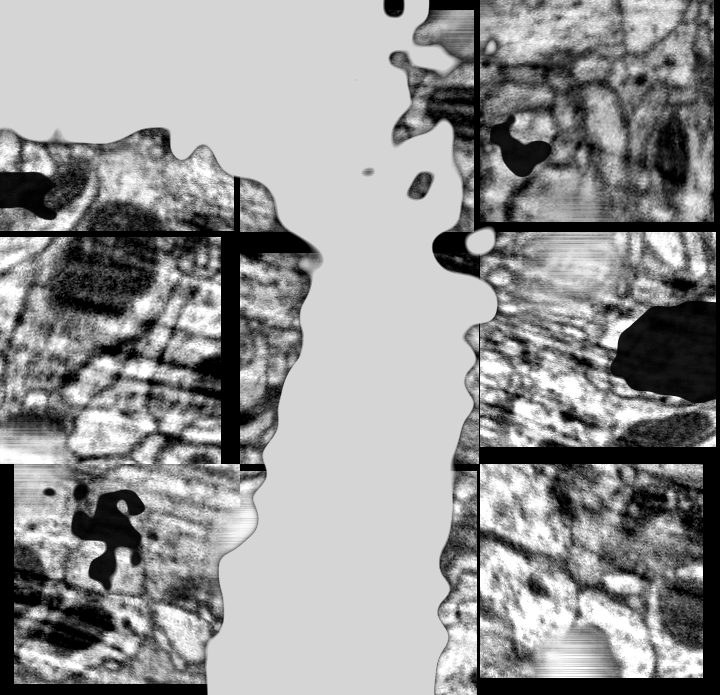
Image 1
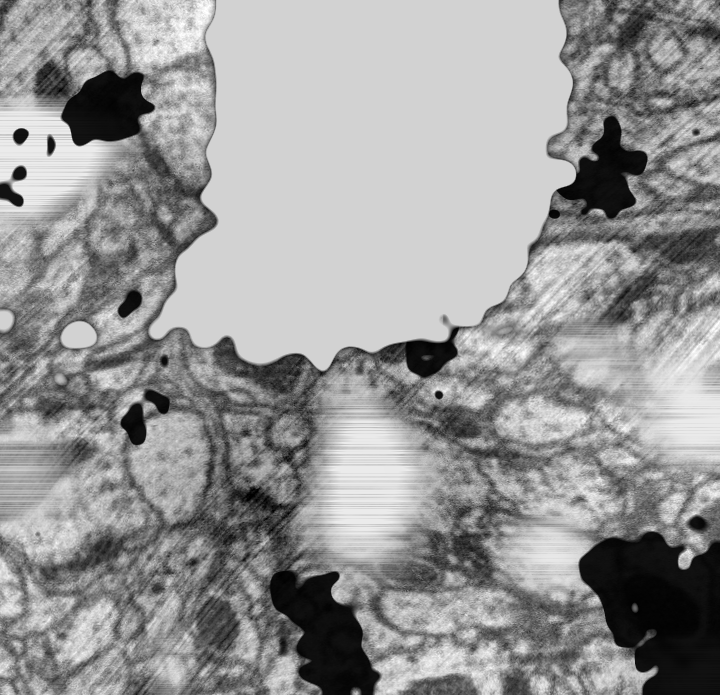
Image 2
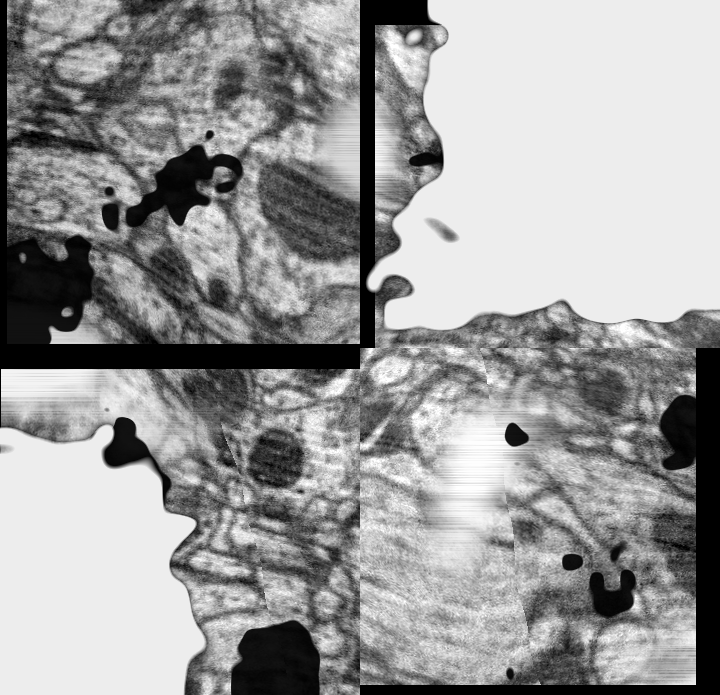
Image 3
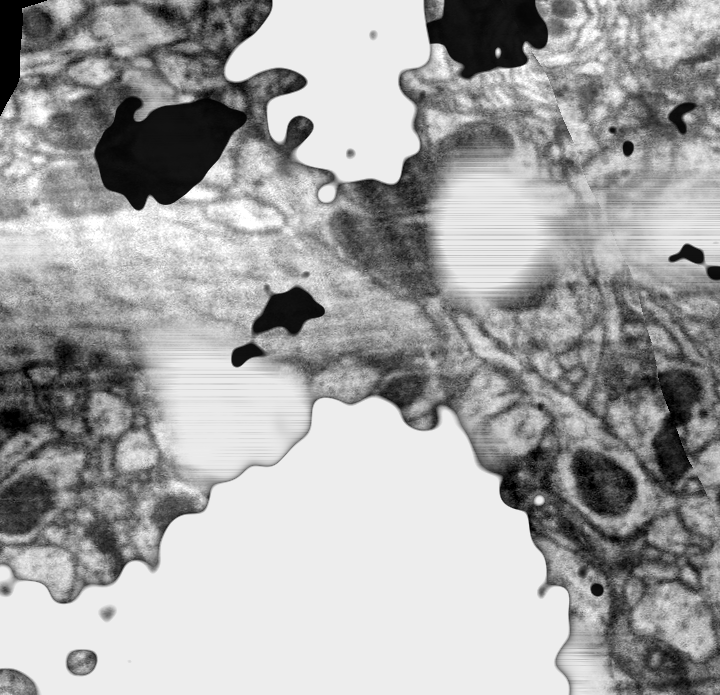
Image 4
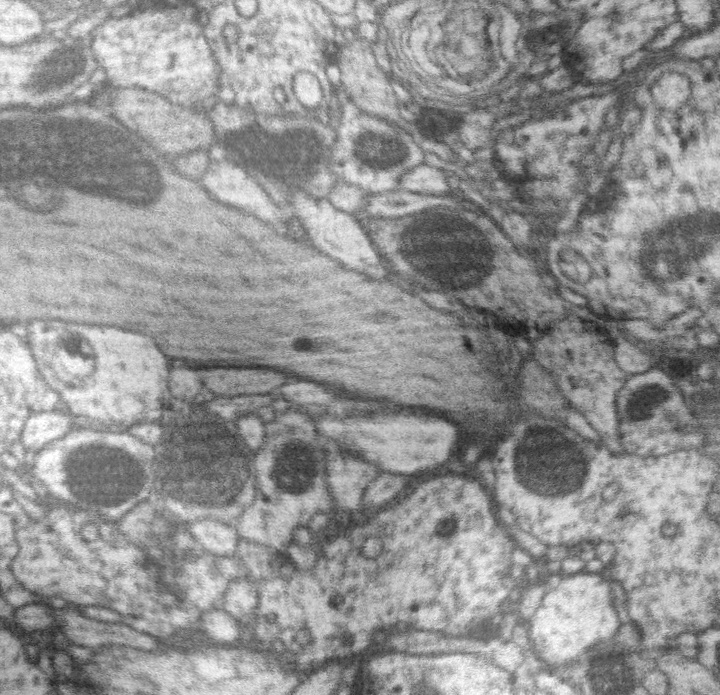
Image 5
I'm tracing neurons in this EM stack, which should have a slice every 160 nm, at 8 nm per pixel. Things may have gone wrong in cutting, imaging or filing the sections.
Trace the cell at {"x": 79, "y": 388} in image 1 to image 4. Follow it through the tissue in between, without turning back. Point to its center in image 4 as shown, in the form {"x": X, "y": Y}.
{"x": 108, "y": 415}

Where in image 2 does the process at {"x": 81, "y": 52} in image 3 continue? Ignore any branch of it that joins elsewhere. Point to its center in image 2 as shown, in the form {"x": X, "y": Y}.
{"x": 535, "y": 420}

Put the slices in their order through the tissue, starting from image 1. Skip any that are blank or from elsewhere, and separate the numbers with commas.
1, 2, 3, 4, 5

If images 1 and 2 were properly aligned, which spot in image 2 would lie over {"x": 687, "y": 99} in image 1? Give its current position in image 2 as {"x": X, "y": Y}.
{"x": 221, "y": 564}

